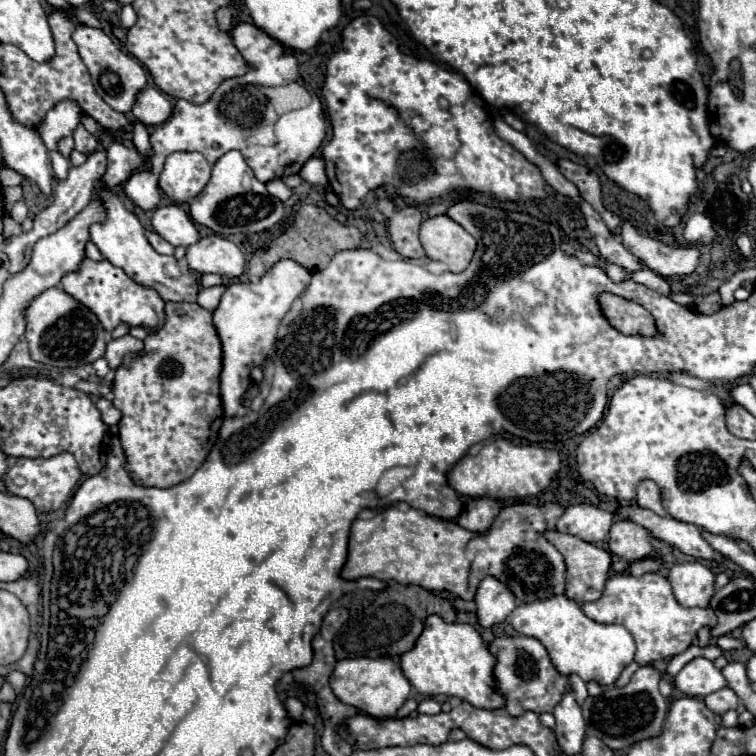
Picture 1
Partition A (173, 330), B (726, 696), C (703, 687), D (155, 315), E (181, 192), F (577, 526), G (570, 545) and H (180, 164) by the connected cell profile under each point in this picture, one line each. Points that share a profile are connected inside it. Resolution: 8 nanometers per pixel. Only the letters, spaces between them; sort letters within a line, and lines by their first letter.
A
B
C
D
E H
F
G

